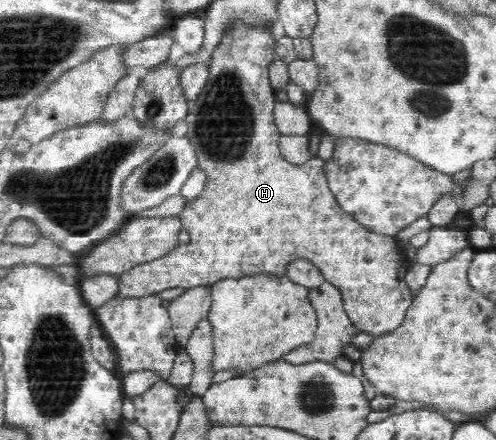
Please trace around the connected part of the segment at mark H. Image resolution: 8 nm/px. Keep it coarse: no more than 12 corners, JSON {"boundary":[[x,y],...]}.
{"boundary":[[233,23],[187,113],[190,234],[118,298],[309,260],[358,332],[411,306],[399,241],[280,154],[267,27]]}

